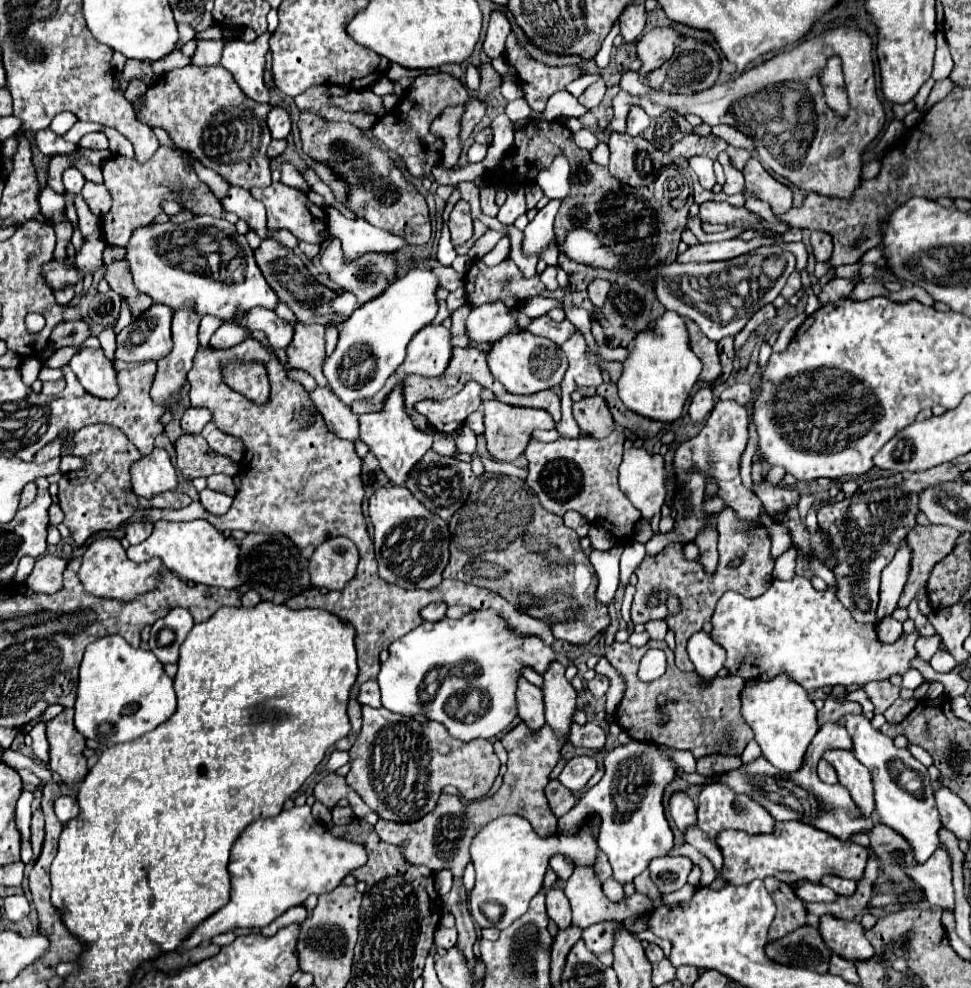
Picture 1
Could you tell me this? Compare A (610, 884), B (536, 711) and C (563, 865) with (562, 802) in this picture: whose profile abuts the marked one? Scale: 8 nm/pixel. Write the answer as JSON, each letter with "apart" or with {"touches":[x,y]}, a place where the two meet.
{"A":"apart","B":"apart","C":"apart"}

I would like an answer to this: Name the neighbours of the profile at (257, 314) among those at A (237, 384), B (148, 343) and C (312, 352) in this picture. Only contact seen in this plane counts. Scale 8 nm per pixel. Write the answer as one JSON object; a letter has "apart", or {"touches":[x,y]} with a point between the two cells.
{"A":"apart","B":"apart","C":{"touches":[292,337]}}

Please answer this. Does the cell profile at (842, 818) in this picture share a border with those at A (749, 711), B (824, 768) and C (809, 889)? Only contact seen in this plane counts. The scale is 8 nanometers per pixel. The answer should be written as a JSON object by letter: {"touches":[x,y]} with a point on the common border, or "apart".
{"A":{"touches":[802,758]},"B":{"touches":[819,777]},"C":"apart"}

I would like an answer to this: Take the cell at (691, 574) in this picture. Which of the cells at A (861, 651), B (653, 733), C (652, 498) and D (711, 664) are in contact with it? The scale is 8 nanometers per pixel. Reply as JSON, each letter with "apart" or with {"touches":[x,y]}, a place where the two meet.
{"A":{"touches":[738,593]},"B":{"touches":[678,666]},"C":"apart","D":{"touches":[687,651]}}

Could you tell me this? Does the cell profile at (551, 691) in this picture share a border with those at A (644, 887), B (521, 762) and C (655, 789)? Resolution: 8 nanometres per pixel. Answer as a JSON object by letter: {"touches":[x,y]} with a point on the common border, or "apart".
{"A":"apart","B":{"touches":[555,730]},"C":"apart"}

